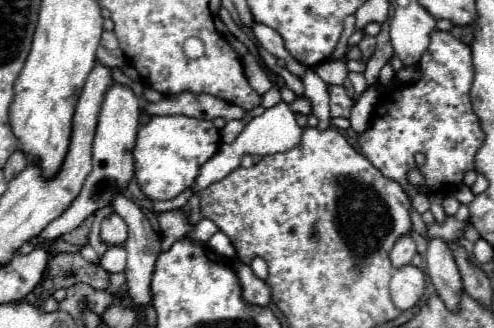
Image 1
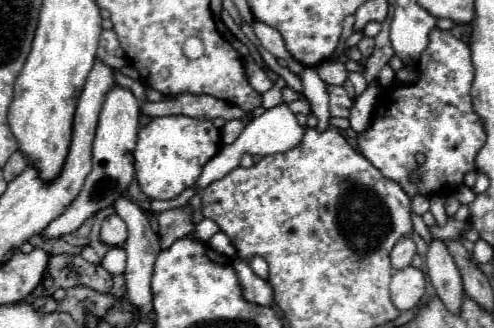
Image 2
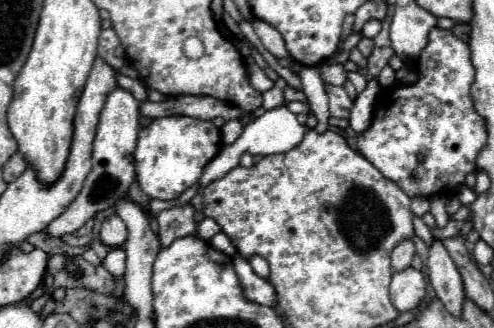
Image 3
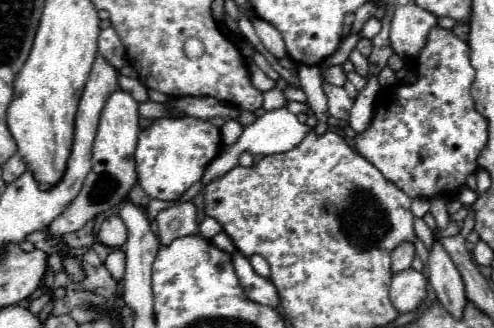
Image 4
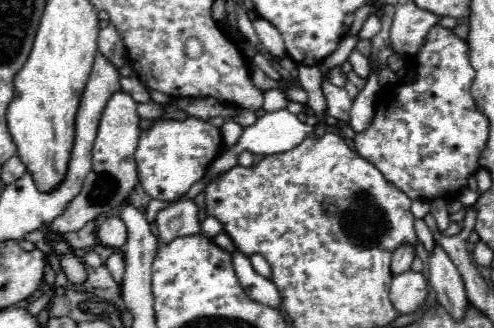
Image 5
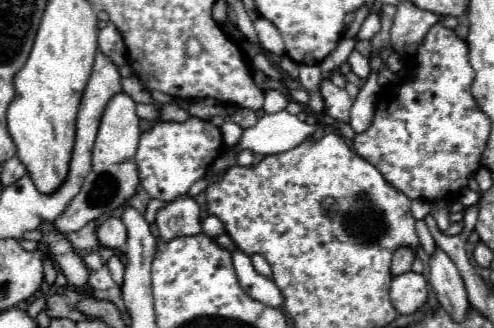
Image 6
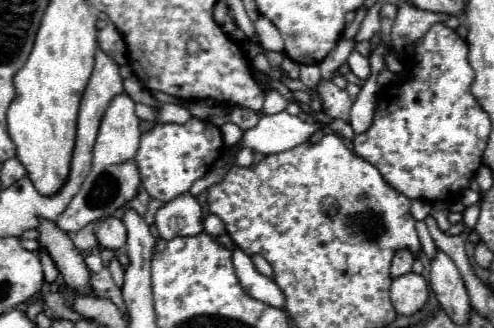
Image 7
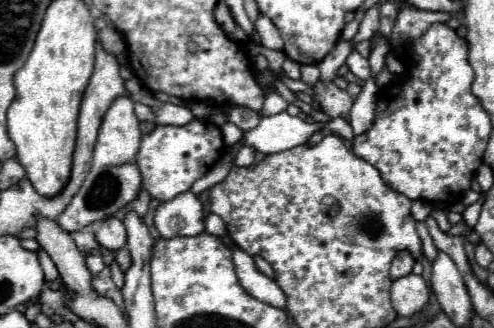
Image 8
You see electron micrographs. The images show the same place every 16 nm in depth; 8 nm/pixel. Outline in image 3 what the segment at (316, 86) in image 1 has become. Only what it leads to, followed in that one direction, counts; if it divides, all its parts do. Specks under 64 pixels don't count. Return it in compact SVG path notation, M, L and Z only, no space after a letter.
M306 66L300 70L300 80L302 80L302 92L306 94L306 100L310 104L310 110L314 112L314 116L318 118L318 132L326 132L328 130L328 94L324 90L324 80L318 74L318 68L314 66Z

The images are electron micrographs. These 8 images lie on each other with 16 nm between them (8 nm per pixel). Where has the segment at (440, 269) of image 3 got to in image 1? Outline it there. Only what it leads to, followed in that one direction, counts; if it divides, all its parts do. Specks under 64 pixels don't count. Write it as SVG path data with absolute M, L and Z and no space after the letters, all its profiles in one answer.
M430 238L426 262L428 276L436 286L436 292L450 310L456 310L462 292L462 278L448 242L444 242L442 238Z

